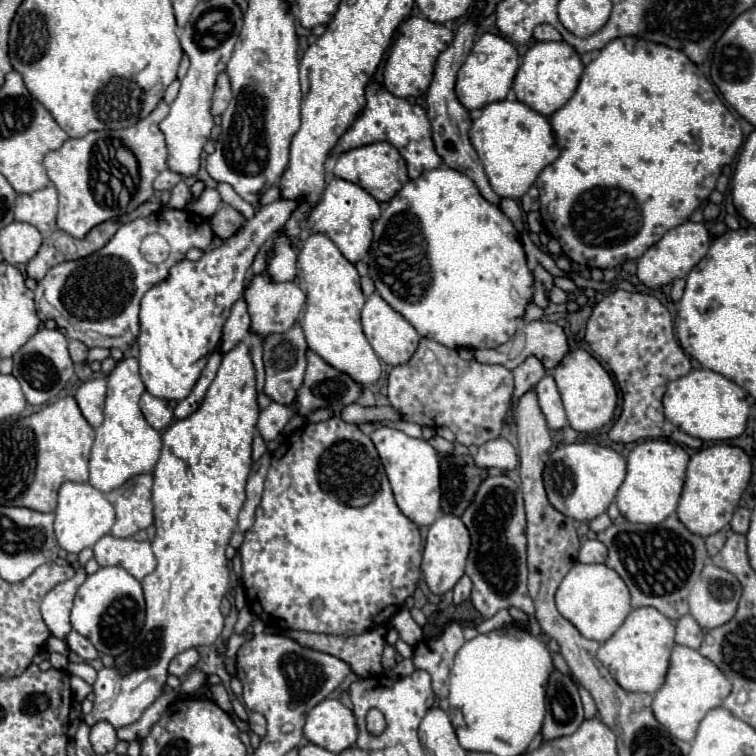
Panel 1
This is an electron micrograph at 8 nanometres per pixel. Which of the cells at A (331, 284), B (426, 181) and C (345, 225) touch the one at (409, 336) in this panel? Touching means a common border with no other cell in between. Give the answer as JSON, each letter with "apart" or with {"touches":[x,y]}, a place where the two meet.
{"A":{"touches":[366,336]},"B":{"touches":[398,313]},"C":"apart"}

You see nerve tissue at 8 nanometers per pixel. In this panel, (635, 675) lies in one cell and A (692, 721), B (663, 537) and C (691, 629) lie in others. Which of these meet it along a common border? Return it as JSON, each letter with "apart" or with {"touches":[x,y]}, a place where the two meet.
{"A":{"touches":[666,670]},"B":{"touches":[656,609]},"C":{"touches":[675,632]}}

